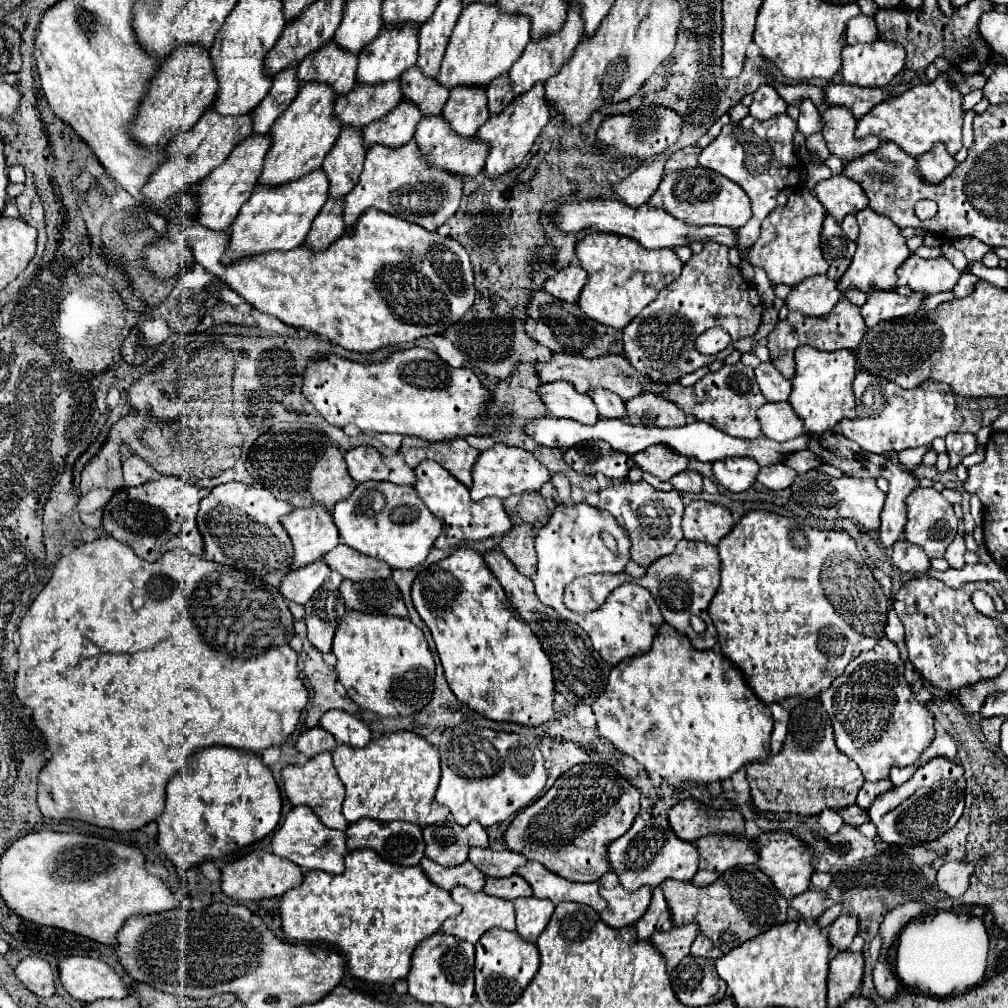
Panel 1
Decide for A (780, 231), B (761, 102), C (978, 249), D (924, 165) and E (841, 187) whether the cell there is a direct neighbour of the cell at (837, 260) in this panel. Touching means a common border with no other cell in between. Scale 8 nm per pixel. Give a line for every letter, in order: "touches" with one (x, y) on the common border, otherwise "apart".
A: touches (820, 245)
B: apart
C: apart
D: apart
E: touches (833, 217)

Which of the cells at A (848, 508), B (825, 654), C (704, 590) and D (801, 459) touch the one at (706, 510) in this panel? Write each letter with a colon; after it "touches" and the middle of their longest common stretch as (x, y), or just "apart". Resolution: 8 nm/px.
A: apart
B: touches (727, 534)
C: touches (700, 541)
D: apart

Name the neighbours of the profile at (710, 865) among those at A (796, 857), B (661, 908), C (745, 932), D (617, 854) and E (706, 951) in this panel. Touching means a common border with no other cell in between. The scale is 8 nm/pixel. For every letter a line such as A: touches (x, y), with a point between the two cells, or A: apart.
A: touches (755, 851)
B: apart
C: touches (720, 875)
D: touches (698, 861)
E: apart

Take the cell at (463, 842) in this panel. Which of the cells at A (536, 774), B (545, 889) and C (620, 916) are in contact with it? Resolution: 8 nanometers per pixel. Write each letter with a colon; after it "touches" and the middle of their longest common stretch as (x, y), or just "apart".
A: touches (468, 823)
B: apart
C: apart

